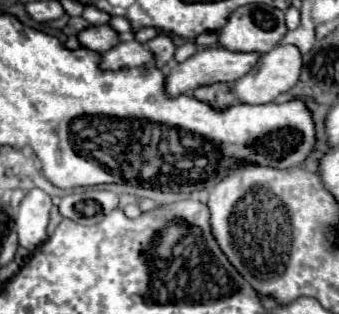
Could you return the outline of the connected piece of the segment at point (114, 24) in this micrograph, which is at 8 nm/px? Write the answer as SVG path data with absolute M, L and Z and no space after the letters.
M115 16L115 18L111 18L109 20L109 26L119 34L119 36L129 36L129 32L131 32L131 24L125 20L125 18L119 18L119 16Z

